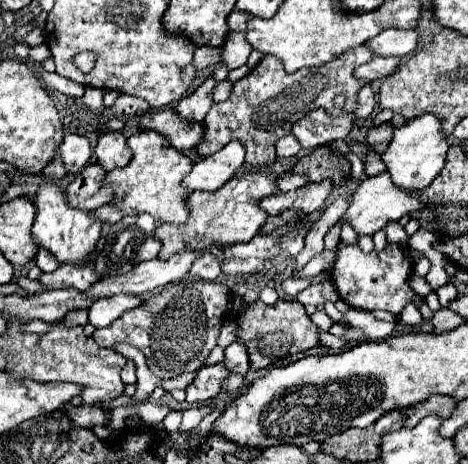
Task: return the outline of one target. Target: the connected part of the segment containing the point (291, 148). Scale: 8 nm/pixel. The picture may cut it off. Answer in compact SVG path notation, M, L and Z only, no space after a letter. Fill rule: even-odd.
M287 135L277 143L277 155L279 157L295 157L299 153L301 153L301 143L293 135Z

